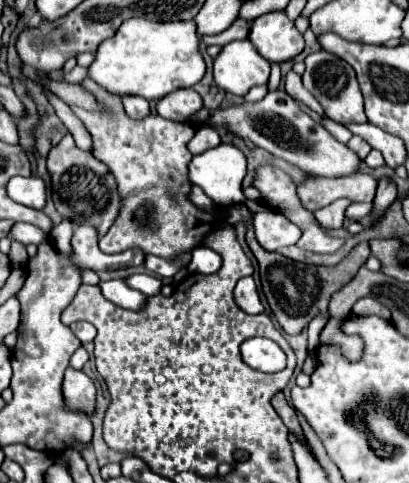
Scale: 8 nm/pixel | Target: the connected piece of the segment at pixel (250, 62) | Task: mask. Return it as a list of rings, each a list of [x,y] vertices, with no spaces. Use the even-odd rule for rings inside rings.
[[[250,40],[230,42],[214,60],[214,80],[226,92],[244,96],[252,86],[266,84],[270,62],[264,60]]]

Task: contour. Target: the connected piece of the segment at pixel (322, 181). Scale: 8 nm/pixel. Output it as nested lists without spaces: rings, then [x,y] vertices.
[[[354,172],[352,176],[342,176],[342,178],[308,178],[304,184],[298,186],[298,194],[300,194],[304,208],[314,212],[314,210],[320,210],[332,204],[338,198],[350,198],[352,202],[372,202],[376,196],[376,184],[378,180],[372,174]]]

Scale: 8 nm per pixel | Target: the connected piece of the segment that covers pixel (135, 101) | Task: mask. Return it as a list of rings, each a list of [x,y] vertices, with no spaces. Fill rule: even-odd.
[[[126,96],[126,100],[122,100],[122,104],[124,104],[126,114],[130,118],[134,118],[134,120],[142,120],[142,118],[146,118],[150,114],[148,100],[144,100],[142,96]]]

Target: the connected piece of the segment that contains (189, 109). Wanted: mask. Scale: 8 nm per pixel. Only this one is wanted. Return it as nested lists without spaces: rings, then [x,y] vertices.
[[[182,88],[182,90],[170,92],[168,96],[160,98],[156,104],[158,114],[164,116],[166,120],[174,120],[174,122],[188,120],[200,108],[202,108],[202,98],[192,88]]]

